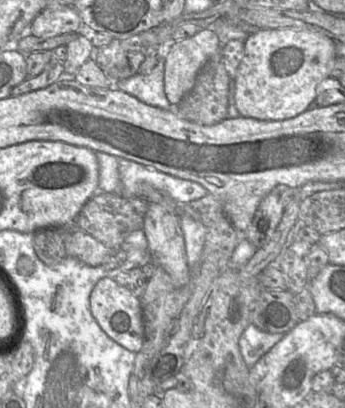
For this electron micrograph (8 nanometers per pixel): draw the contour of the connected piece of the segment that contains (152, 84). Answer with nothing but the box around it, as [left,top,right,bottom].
[115,45,178,114]

